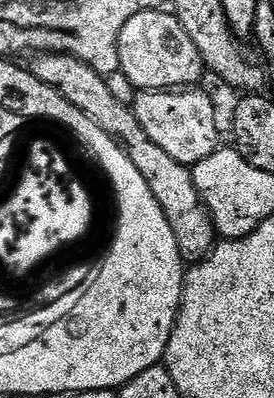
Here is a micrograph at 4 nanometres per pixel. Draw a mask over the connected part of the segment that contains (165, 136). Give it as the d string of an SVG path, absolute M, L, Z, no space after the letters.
M202 88L176 90L140 90L135 93L133 111L148 140L168 152L172 160L194 167L220 149L218 142L218 110Z

